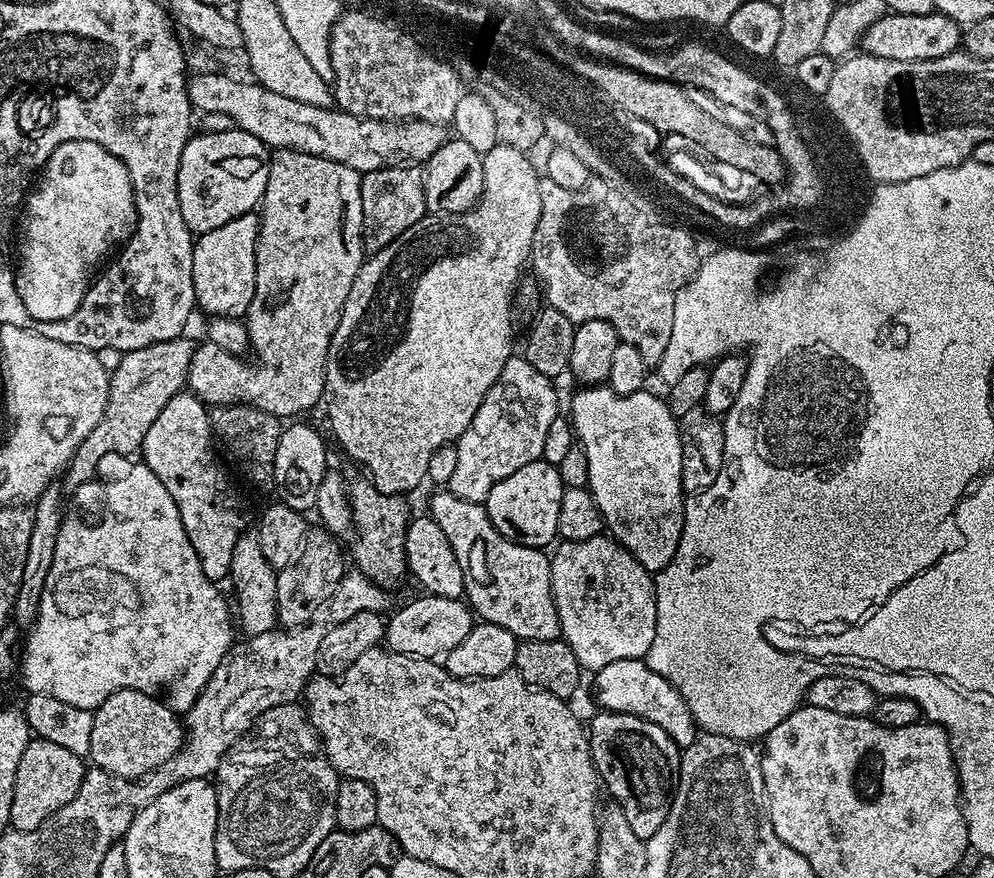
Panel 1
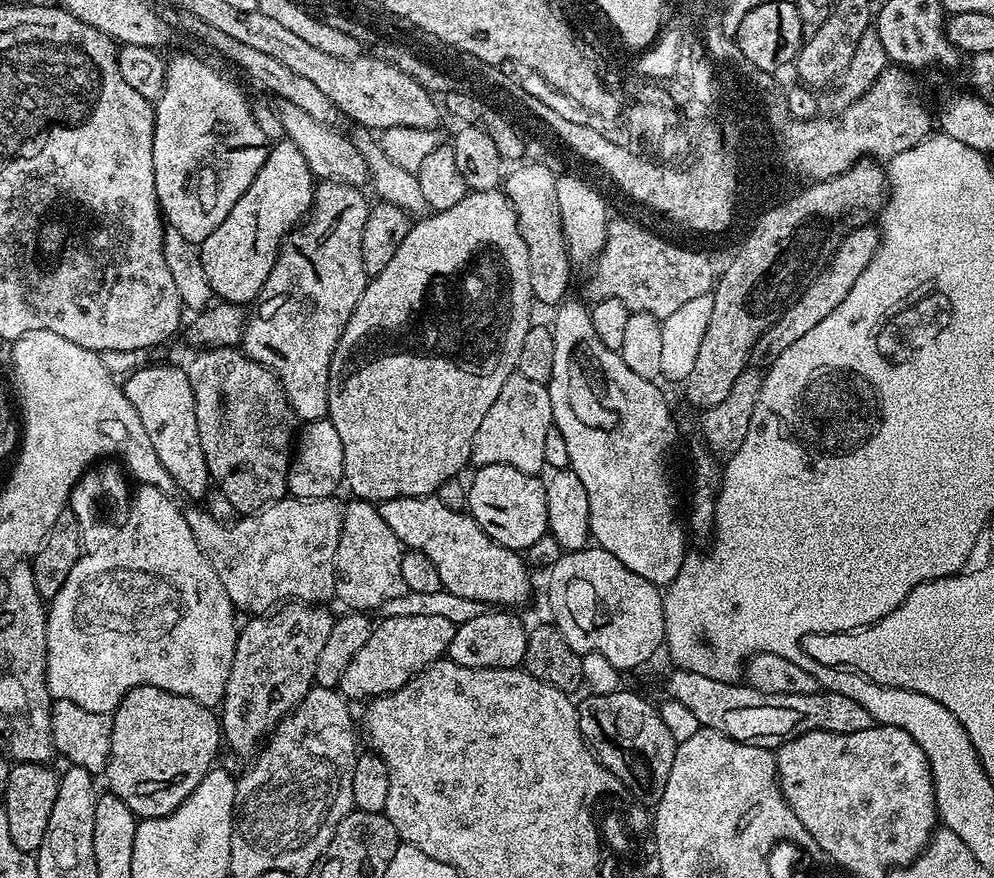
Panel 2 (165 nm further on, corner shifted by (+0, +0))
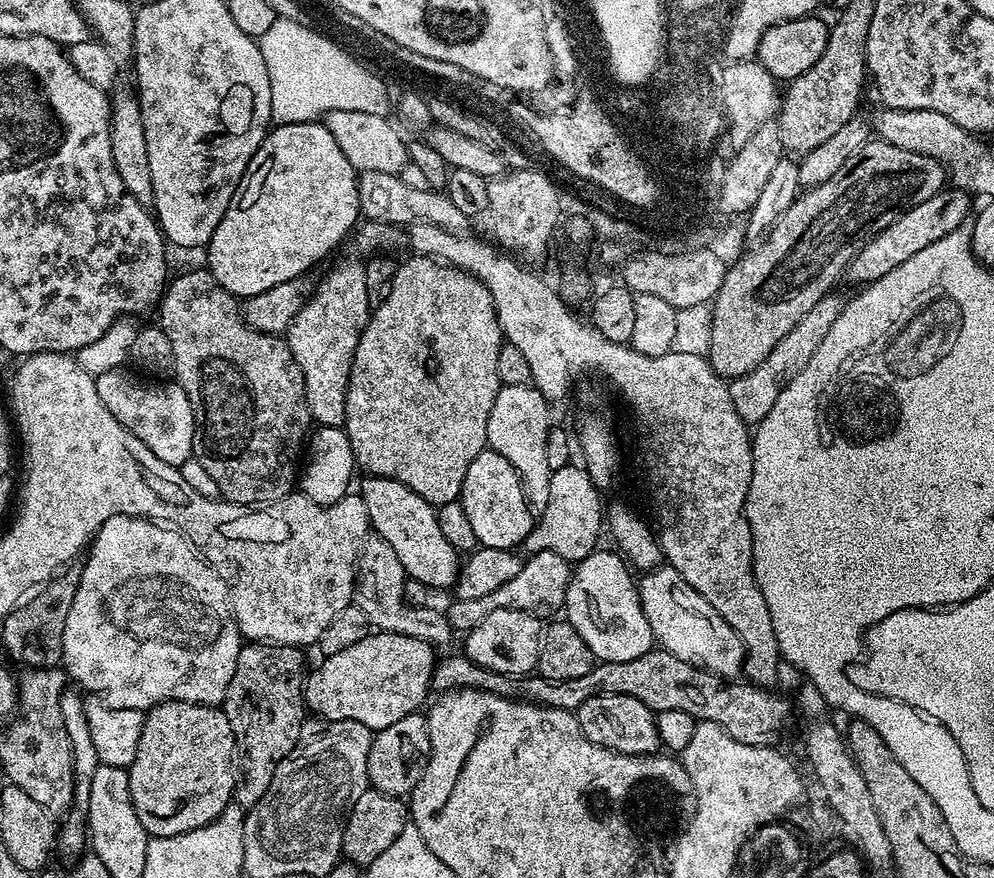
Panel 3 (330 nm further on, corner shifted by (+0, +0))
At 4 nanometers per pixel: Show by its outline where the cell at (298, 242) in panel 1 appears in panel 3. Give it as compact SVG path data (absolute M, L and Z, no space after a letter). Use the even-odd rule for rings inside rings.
M344 260L334 265L318 280L308 303L298 310L286 333L294 362L298 362L302 370L308 409L313 421L321 428L344 427L352 359L370 315L364 267L356 260Z

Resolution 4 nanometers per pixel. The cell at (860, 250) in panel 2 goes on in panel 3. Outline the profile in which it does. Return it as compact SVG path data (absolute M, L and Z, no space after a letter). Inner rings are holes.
M948 186L934 198L922 202L922 206L914 206L893 224L887 224L853 256L846 269L847 275L852 275L856 280L864 280L860 282L871 282L890 274L894 266L902 266L906 258L914 258L918 250L926 250L926 246L938 242L938 238L946 238L946 234L961 227L969 219L968 200L970 201L969 193L955 186Z

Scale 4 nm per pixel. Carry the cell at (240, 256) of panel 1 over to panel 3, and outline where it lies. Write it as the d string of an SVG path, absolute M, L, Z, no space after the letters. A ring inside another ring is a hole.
M327 123L276 124L252 156L242 187L232 197L222 222L218 222L206 245L206 267L234 297L262 294L270 286L311 273L319 260L326 259L347 236L349 239L361 216L358 173L342 154L342 146L334 142Z

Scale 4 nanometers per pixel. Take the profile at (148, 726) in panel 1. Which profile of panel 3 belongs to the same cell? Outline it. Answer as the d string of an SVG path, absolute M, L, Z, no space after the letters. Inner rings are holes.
M167 700L161 704L156 704L144 713L144 725L142 726L142 738L138 738L138 754L134 762L128 767L128 777L130 778L130 798L134 810L138 814L138 822L148 832L149 837L157 836L177 836L186 834L190 830L198 830L210 822L214 822L226 810L226 806L233 803L236 785L238 783L238 753L236 751L236 735L234 730L230 730L230 722L226 718L223 707L211 704L195 704L194 702L182 702L181 700Z

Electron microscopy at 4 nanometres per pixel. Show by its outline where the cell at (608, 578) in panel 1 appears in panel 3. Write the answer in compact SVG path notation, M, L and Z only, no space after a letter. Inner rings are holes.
M611 551L591 552L573 567L562 612L568 615L571 631L586 642L597 661L630 662L630 658L642 658L642 654L653 651L654 637L634 576L632 580L633 569L619 551Z

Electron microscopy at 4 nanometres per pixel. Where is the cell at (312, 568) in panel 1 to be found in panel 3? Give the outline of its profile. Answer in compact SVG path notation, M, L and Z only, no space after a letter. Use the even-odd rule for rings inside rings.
M259 642L245 643L238 654L238 666L234 670L234 678L230 678L228 683L222 707L230 722L230 730L234 730L236 735L238 783L234 800L245 810L253 808L268 793L278 762L282 762L292 753L294 746L300 740L300 733L305 731L304 682L306 667L304 668L304 654L298 648L285 648Z

